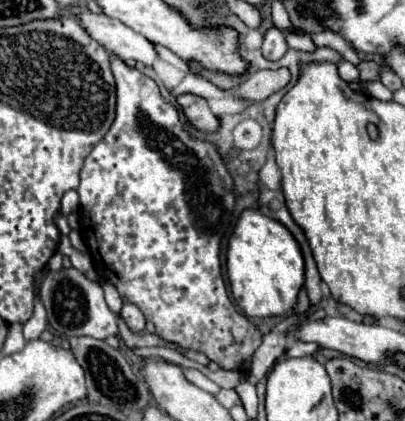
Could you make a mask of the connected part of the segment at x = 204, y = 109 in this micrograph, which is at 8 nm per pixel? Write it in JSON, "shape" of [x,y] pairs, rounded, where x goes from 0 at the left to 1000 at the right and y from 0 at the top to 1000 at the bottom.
{"shape":[[[444,223],[440,228],[440,247],[454,257],[459,280],[499,314],[533,314],[543,304],[538,280],[528,276],[528,266],[519,261],[514,242],[494,228],[479,223]]]}

